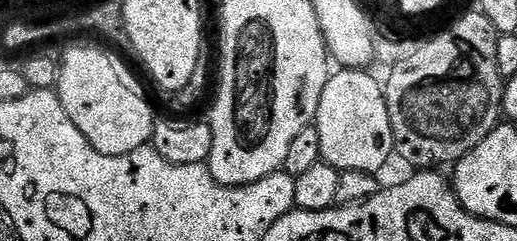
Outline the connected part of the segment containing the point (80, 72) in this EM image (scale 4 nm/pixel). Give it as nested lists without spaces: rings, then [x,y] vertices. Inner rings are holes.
[[[71,48],[58,61],[58,67],[57,95],[61,106],[65,106],[65,114],[73,118],[73,126],[77,126],[81,134],[85,134],[93,150],[106,156],[127,156],[133,150],[146,148],[151,144],[157,113],[151,109],[138,78],[117,57],[110,56],[99,48]]]

